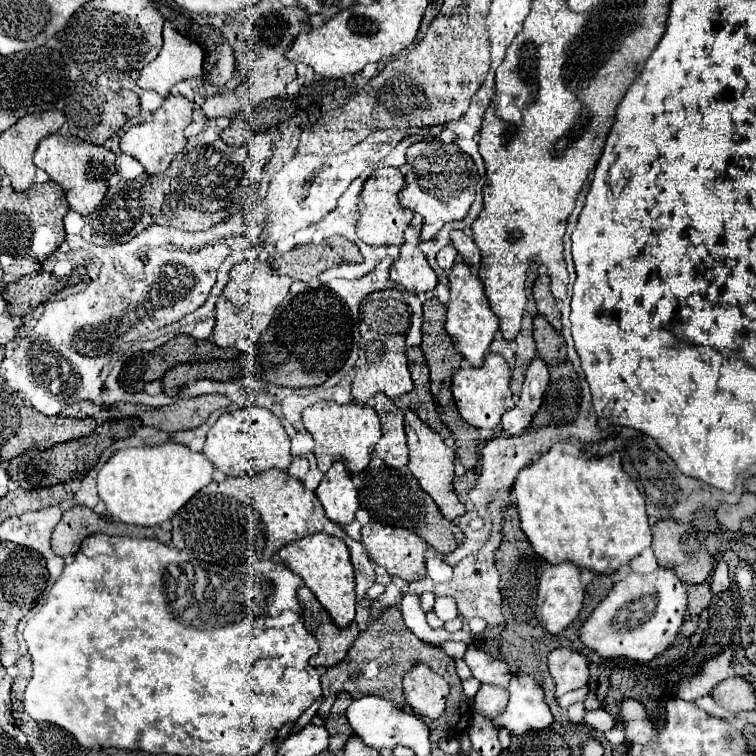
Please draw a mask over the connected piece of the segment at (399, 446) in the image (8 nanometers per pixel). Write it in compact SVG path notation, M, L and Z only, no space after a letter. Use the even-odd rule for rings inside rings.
M374 394L374 410L380 416L382 438L376 444L376 456L392 466L402 468L408 464L408 446L404 434L404 412L384 394Z

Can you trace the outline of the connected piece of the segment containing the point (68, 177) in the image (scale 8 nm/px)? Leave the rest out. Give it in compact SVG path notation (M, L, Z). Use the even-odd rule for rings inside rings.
M52 134L44 138L34 154L34 164L44 170L52 182L60 184L66 192L66 200L70 204L70 210L86 216L92 214L94 208L102 202L102 198L108 192L108 178L110 178L110 156L114 152L106 150L104 146L94 146L90 142L78 140L70 134Z

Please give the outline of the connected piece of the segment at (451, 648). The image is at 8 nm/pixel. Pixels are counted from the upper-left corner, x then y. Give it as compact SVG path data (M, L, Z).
M446 642L446 644L442 646L442 650L444 650L448 656L452 656L454 660L458 660L458 658L464 658L466 646L464 646L462 642Z

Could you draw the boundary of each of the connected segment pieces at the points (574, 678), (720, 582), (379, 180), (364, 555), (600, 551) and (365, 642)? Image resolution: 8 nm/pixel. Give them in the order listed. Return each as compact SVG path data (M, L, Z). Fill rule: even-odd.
M570 648L552 650L548 656L548 666L552 678L556 680L556 698L588 684L588 662L576 650Z
M718 562L716 568L714 568L714 574L712 574L712 584L710 584L710 592L712 594L720 594L724 592L726 588L730 588L730 578L728 578L728 566L726 562Z
M386 168L386 172L380 172L378 176L368 178L362 190L364 210L360 212L356 234L364 244L370 246L400 246L404 242L404 230L410 226L412 212L404 210L398 202L398 192L402 190L404 174L398 168Z
M348 540L348 550L350 550L350 556L352 556L352 564L354 564L354 572L356 572L356 594L360 600L364 600L364 592L376 582L376 572L370 564L370 558L368 558L368 552L366 548L362 546L362 542L356 542L356 540Z
M555 443L548 454L540 456L536 462L520 470L514 484L514 494L520 514L520 528L530 540L532 550L548 564L574 562L582 570L586 568L596 574L604 574L628 564L652 544L644 498L630 476L622 470L620 454L616 452L604 458L586 460L586 457L578 456L578 449L574 444Z
M384 612L384 616L382 618L376 618L374 622L372 622L372 626L366 630L366 632L360 632L360 636L358 636L358 640L352 644L352 648L348 650L348 656L340 662L340 664L336 664L336 666L330 666L330 668L326 668L326 672L322 674L322 678L320 678L320 682L322 682L322 704L320 704L320 708L318 708L318 716L326 722L324 726L326 726L326 730L330 732L330 736L332 738L348 738L350 736L350 724L348 724L348 720L346 720L346 708L348 708L348 694L352 696L352 700L356 700L356 698L360 698L360 696L366 696L366 694L376 694L376 696L380 696L380 698L388 698L388 700L392 700L398 708L406 708L406 702L404 702L404 694L402 694L402 676L404 676L404 658L430 658L430 650L434 650L430 644L424 644L424 642L420 642L412 632L408 632L400 622L398 622L398 612L394 612L396 616L394 618L390 618L388 622L386 622L386 614L390 614L390 612Z

